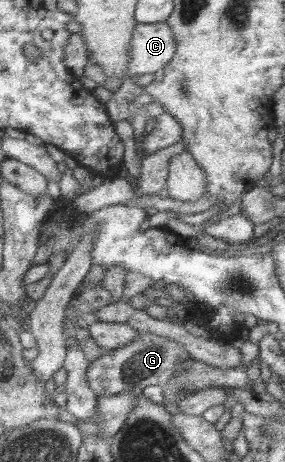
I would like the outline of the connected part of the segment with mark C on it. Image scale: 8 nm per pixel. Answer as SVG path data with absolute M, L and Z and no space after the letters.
M168 22L142 23L135 31L129 71L133 75L158 73L179 53L179 42Z

